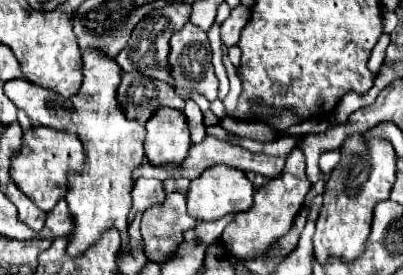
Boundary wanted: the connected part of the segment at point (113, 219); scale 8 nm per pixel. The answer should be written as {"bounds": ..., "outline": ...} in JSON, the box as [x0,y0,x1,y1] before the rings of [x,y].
{"bounds":[65,50,145,258],"outline":[[[99,50],[83,52],[83,82],[79,92],[69,98],[75,106],[73,124],[83,142],[83,148],[87,150],[87,168],[79,176],[69,176],[69,194],[65,196],[73,220],[73,232],[67,236],[67,256],[71,258],[83,256],[87,248],[99,242],[103,232],[111,228],[119,230],[121,234],[119,256],[123,258],[129,254],[127,214],[131,210],[131,174],[141,166],[145,156],[145,128],[137,128],[133,122],[129,122],[119,108],[115,96],[121,82],[119,70],[121,68],[115,64],[115,60],[101,56]]]}

